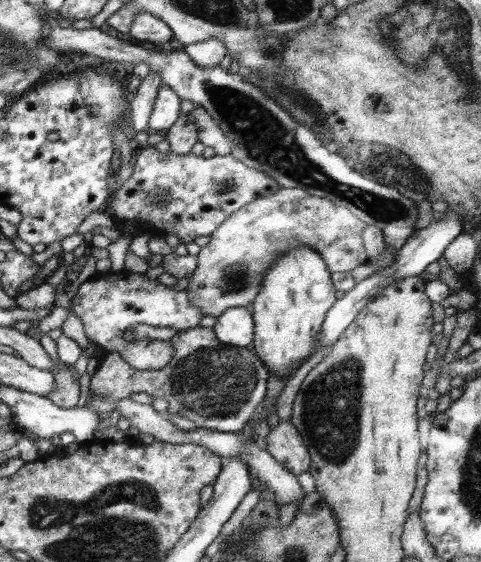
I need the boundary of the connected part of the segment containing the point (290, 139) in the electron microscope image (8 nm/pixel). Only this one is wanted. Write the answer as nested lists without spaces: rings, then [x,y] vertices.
[[[51,22],[44,44],[53,51],[68,55],[71,53],[69,51],[97,55],[106,63],[117,61],[135,66],[146,63],[151,72],[161,74],[163,83],[171,87],[181,100],[191,101],[195,107],[203,107],[205,113],[209,113],[220,124],[229,143],[233,143],[230,155],[244,165],[269,175],[283,188],[303,189],[311,195],[346,207],[367,225],[377,225],[383,233],[384,242],[393,250],[399,250],[416,231],[417,202],[401,195],[397,189],[365,178],[351,169],[346,158],[324,147],[323,141],[309,127],[297,122],[264,89],[250,82],[242,71],[235,68],[227,72],[219,65],[207,69],[197,65],[190,54],[183,51],[168,48],[145,50],[118,39],[106,28],[63,28]]]

